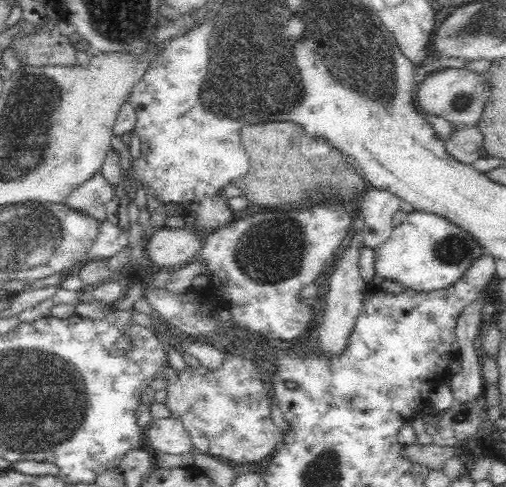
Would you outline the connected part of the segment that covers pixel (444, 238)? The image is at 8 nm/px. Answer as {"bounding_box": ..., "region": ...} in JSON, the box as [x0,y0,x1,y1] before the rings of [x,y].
{"bounding_box":[374,208,483,292],"region":[[[409,208],[404,222],[393,227],[389,238],[374,250],[376,275],[413,292],[431,292],[451,286],[483,254],[479,243],[461,228],[441,216]]]}

